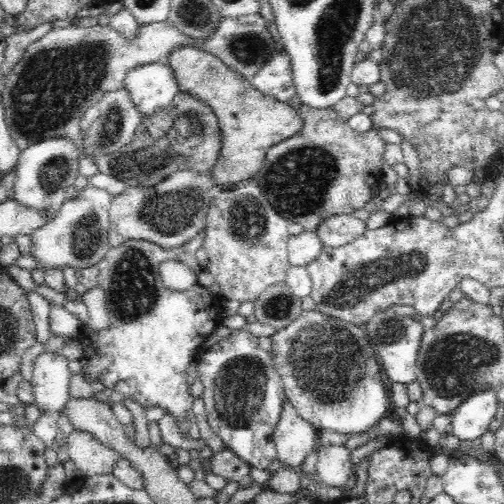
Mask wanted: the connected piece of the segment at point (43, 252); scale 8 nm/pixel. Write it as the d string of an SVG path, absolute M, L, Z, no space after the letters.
M89 184L79 190L76 197L68 199L56 218L44 223L32 235L32 245L28 255L34 256L38 261L38 268L50 270L60 268L64 270L69 266L78 268L90 268L98 264L104 254L111 249L108 232L112 228L109 222L109 211L115 196L106 190L95 188Z

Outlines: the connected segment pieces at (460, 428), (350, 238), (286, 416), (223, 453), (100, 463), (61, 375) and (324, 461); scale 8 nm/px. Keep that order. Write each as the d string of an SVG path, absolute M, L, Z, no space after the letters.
M486 390L474 394L450 414L452 434L460 440L476 440L489 430L496 414L496 391Z
M338 214L324 220L316 230L323 247L351 244L367 231L366 222L352 215Z
M284 400L278 424L273 432L274 442L278 444L278 458L296 468L311 455L317 443L318 431L299 415L297 408L289 400Z
M228 448L212 453L208 462L209 472L222 476L226 482L238 482L239 488L248 488L253 482L252 468Z
M74 429L67 438L67 453L70 455L70 460L76 465L78 473L82 476L92 476L99 474L110 474L114 470L114 464L121 460L120 454L115 450L107 449L100 441L96 440L92 434L86 431L78 431Z
M62 350L57 352L42 351L35 359L33 364L33 376L31 386L35 399L35 405L42 413L60 412L70 400L69 384L70 376L74 373L70 370L70 360L66 358Z
M320 446L315 471L324 485L342 487L352 477L351 452L342 446Z

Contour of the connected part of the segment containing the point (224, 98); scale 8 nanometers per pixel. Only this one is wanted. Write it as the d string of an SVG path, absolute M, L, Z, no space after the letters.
M184 44L177 45L164 61L165 66L172 70L173 78L176 79L177 90L181 94L192 95L192 98L196 98L208 106L216 118L217 126L220 127L220 156L211 170L213 174L212 183L214 183L214 187L220 189L220 192L230 192L236 188L236 185L256 177L262 168L268 148L272 148L275 144L300 132L302 122L295 103L281 102L256 90L249 80L230 68L219 56L206 52L198 46L193 47L191 44L188 46Z

